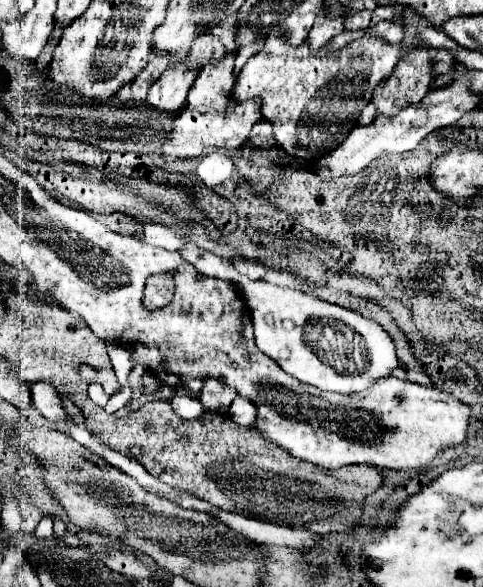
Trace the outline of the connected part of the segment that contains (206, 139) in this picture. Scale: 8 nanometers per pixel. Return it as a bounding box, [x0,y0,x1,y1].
[162,52,262,158]

